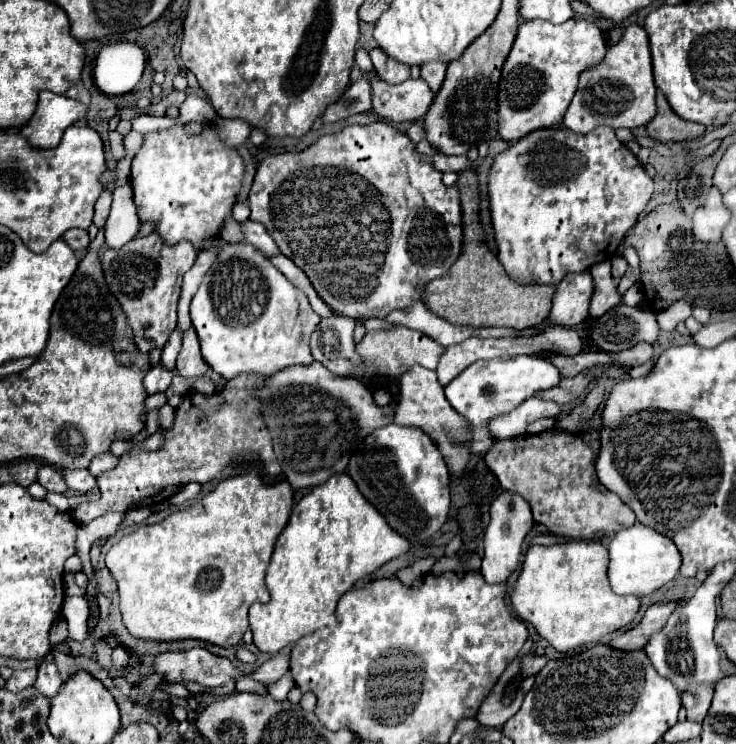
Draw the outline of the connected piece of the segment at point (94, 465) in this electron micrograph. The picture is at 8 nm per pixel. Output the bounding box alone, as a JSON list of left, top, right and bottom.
[89,453,117,477]

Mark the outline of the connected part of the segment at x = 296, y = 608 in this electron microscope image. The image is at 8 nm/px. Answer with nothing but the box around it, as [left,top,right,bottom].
[249,473,409,653]

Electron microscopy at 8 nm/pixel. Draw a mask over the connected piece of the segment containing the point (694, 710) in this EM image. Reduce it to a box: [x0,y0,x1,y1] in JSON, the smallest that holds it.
[681,685,713,723]

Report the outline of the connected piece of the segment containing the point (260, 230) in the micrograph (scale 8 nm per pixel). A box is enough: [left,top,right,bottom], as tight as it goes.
[243,219,281,257]

